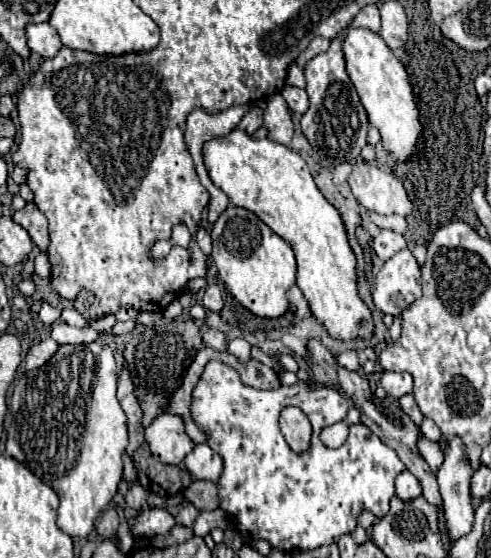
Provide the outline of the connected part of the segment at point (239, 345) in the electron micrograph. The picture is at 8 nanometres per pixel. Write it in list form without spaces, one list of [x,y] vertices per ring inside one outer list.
[[[231,339],[227,351],[229,351],[231,355],[235,355],[235,357],[237,357],[239,361],[243,361],[243,363],[247,363],[247,361],[251,359],[251,345],[249,345],[245,339]]]

